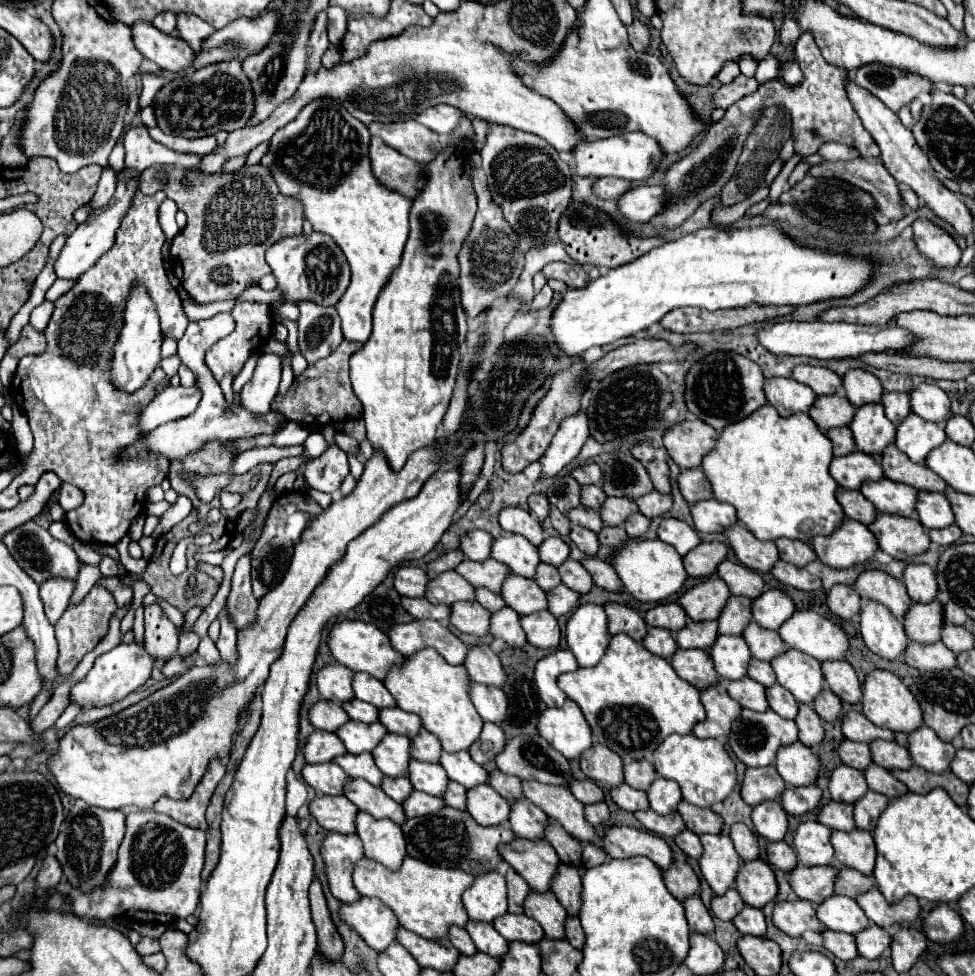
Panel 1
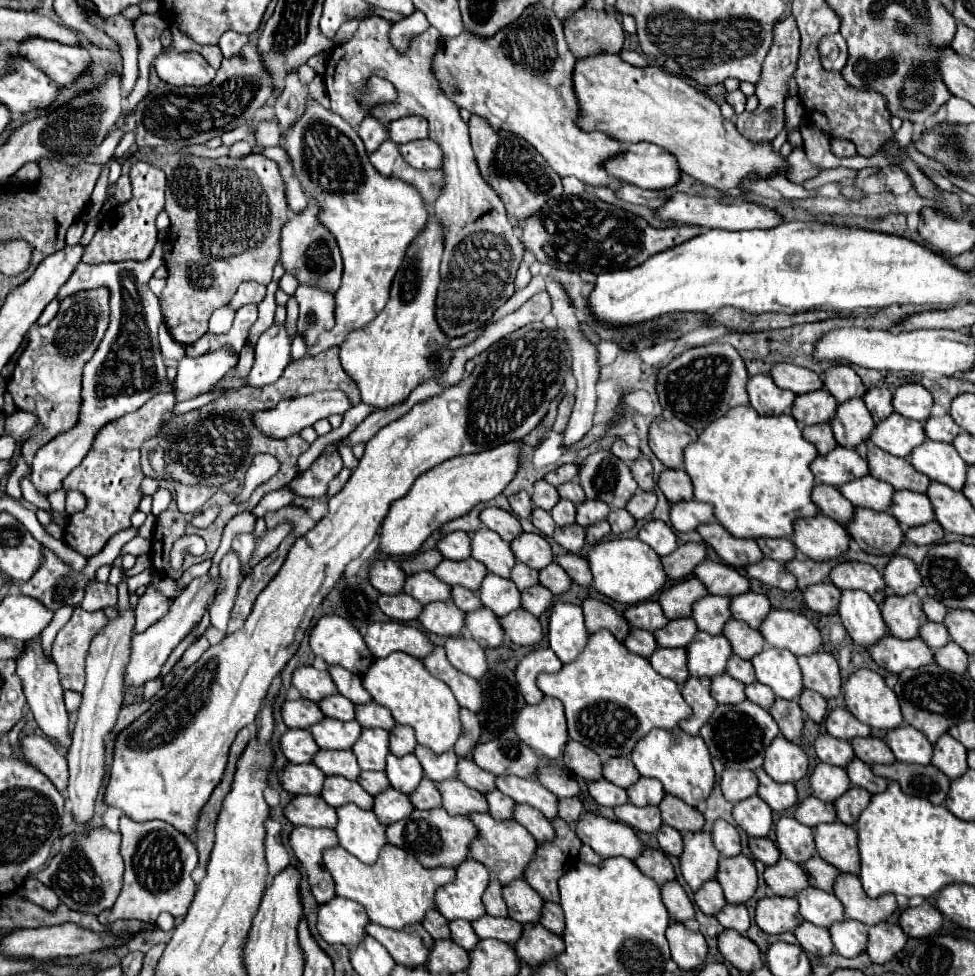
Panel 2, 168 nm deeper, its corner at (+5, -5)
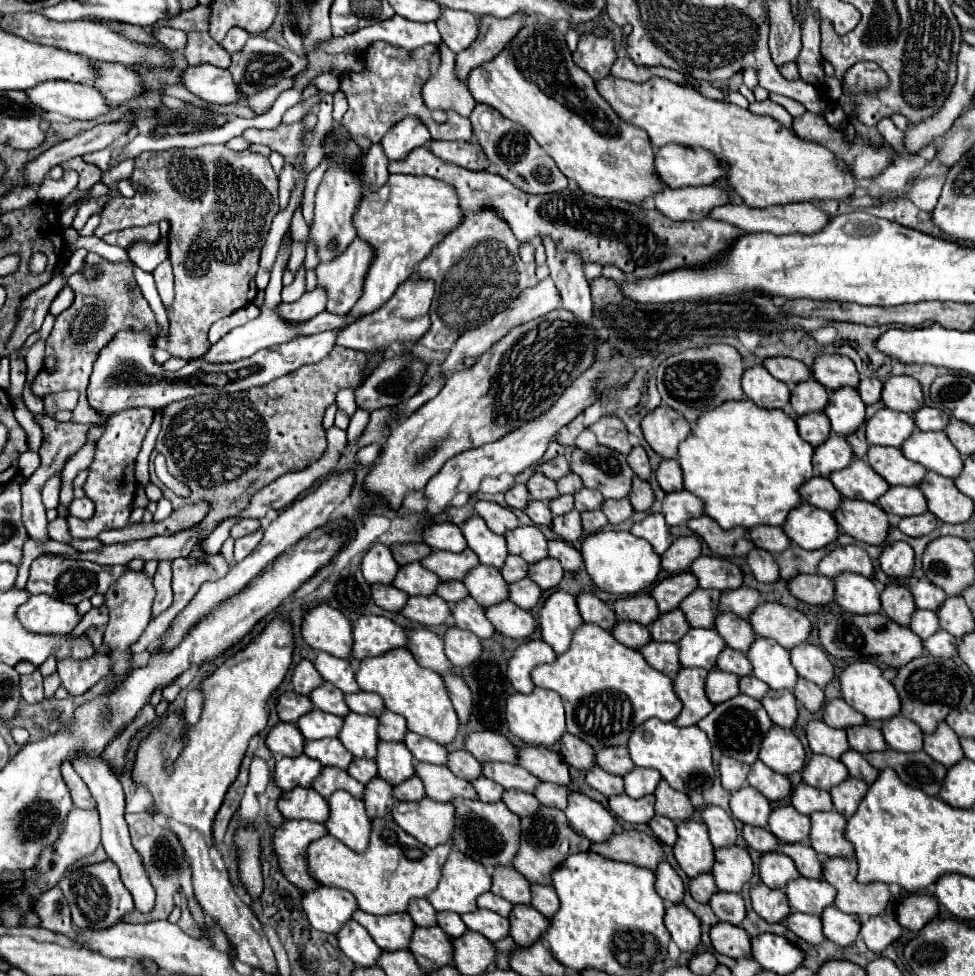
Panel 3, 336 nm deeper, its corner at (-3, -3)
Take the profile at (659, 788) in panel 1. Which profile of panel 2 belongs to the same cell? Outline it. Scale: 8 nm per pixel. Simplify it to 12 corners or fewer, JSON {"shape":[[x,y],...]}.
{"shape":[[640,779],[628,787],[636,807],[660,805],[664,787],[654,779]]}

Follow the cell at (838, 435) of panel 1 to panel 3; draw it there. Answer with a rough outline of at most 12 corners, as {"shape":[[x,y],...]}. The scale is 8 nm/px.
{"shape":[[822,411],[794,419],[800,437],[812,447],[830,437],[830,419]]}

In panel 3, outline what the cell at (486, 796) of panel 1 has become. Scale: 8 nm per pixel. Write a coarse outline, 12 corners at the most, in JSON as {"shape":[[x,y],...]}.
{"shape":[[416,763],[426,797],[448,803],[476,799],[466,779],[448,767]]}

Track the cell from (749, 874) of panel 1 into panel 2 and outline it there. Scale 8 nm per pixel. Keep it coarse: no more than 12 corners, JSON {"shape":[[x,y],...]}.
{"shape":[[744,855],[720,861],[716,879],[732,905],[758,889],[756,867]]}

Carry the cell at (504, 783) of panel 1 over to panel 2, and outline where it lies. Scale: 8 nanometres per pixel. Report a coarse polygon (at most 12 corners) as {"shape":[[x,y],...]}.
{"shape":[[472,759],[458,761],[458,779],[480,793],[496,791],[496,775]]}

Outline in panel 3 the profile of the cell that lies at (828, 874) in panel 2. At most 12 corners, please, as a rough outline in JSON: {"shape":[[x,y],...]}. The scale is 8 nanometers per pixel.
{"shape":[[782,843],[780,853],[802,877],[822,879],[822,861],[806,843]]}

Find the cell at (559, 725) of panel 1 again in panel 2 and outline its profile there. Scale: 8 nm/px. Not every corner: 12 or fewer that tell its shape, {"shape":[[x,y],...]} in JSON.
{"shape":[[554,697],[526,705],[516,735],[548,759],[570,741],[564,707]]}

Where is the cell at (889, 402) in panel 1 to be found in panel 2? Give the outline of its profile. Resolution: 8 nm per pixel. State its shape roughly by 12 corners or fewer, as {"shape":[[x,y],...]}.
{"shape":[[870,389],[862,399],[876,421],[890,417],[892,393]]}

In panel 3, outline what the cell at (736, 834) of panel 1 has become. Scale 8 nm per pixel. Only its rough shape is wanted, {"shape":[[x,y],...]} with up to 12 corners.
{"shape":[[708,805],[702,821],[714,847],[736,843],[732,817]]}

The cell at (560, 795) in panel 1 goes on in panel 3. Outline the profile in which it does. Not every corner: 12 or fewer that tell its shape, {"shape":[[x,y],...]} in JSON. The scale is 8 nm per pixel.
{"shape":[[482,763],[482,775],[504,789],[532,793],[540,783],[520,765]]}

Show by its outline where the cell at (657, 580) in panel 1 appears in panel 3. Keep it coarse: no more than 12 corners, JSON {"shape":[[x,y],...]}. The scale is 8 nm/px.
{"shape":[[606,529],[580,553],[602,591],[636,595],[660,571],[644,539]]}

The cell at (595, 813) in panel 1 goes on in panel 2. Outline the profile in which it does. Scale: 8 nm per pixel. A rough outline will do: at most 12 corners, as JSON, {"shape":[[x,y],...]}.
{"shape":[[560,799],[560,817],[574,827],[584,813],[582,801]]}

